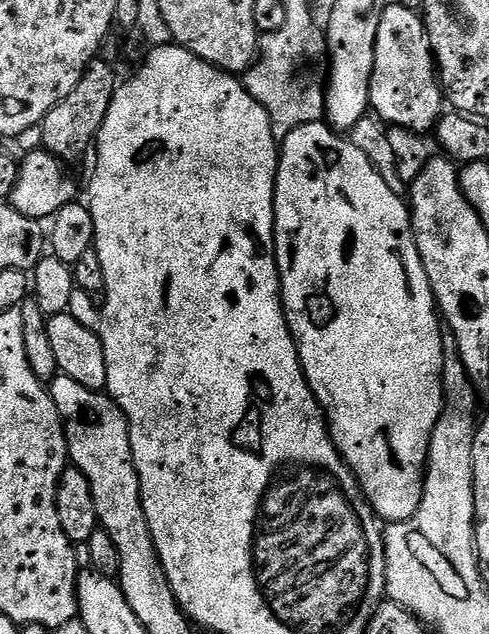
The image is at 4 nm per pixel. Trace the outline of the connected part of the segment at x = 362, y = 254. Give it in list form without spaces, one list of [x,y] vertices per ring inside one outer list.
[[[327,121],[311,122],[302,124],[302,128],[294,128],[290,136],[282,139],[279,152],[280,163],[276,169],[276,195],[274,196],[276,267],[280,273],[280,300],[284,303],[284,318],[288,322],[288,331],[292,334],[296,345],[302,372],[314,392],[316,402],[324,411],[328,435],[332,437],[336,450],[360,483],[360,491],[363,492],[364,499],[372,505],[377,518],[388,524],[410,520],[410,516],[418,512],[418,504],[424,495],[424,475],[428,464],[430,440],[434,436],[434,424],[438,424],[438,416],[442,416],[444,407],[442,368],[446,334],[436,309],[436,297],[432,295],[430,280],[418,256],[409,203],[401,195],[390,192],[390,188],[386,188],[386,180],[382,180],[382,176],[374,172],[374,164],[366,160],[366,152],[361,152],[343,133],[329,126]]]

